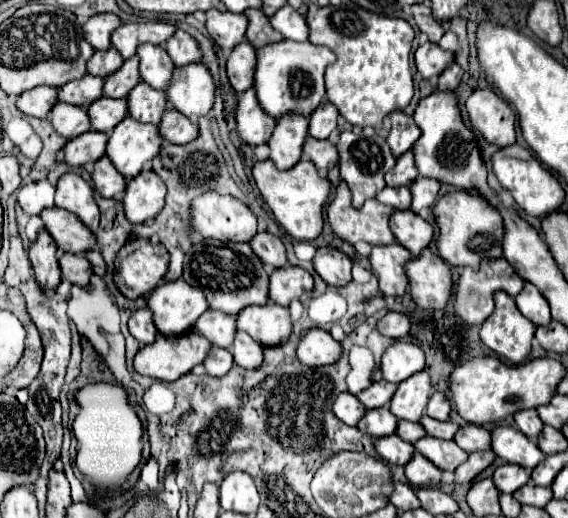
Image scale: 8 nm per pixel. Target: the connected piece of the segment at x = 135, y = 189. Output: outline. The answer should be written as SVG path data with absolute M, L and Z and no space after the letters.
M142 170L134 180L128 182L124 194L124 210L130 222L146 222L158 216L164 208L166 184L154 170Z

